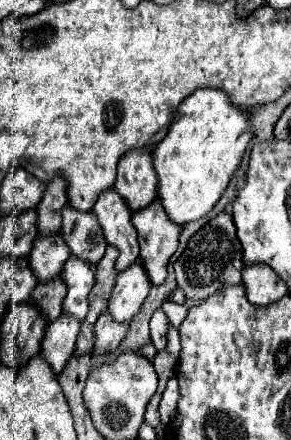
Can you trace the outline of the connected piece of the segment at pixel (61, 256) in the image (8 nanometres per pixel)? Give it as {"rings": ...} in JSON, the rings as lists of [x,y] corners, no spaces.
{"rings":[[[55,232],[53,236],[39,236],[27,260],[35,278],[39,282],[49,282],[61,274],[67,258],[69,248],[65,248],[65,240],[61,240],[61,234]]]}

